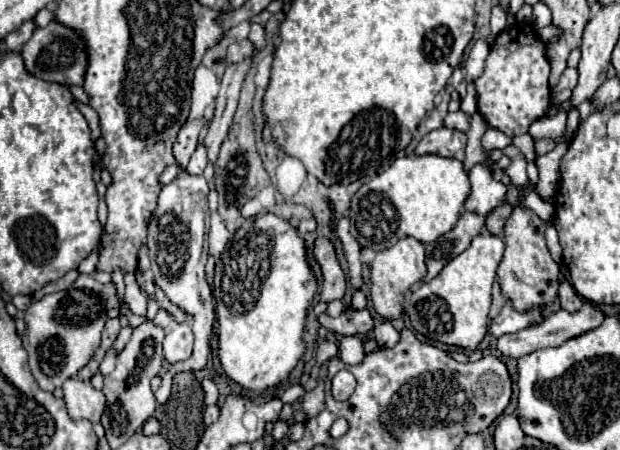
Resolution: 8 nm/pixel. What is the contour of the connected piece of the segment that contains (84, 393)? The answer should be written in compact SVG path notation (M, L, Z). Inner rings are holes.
M68 378L62 384L64 390L64 402L68 408L68 414L72 420L90 420L100 422L100 416L106 408L106 398L100 390L96 390L90 382L78 380L78 378Z

